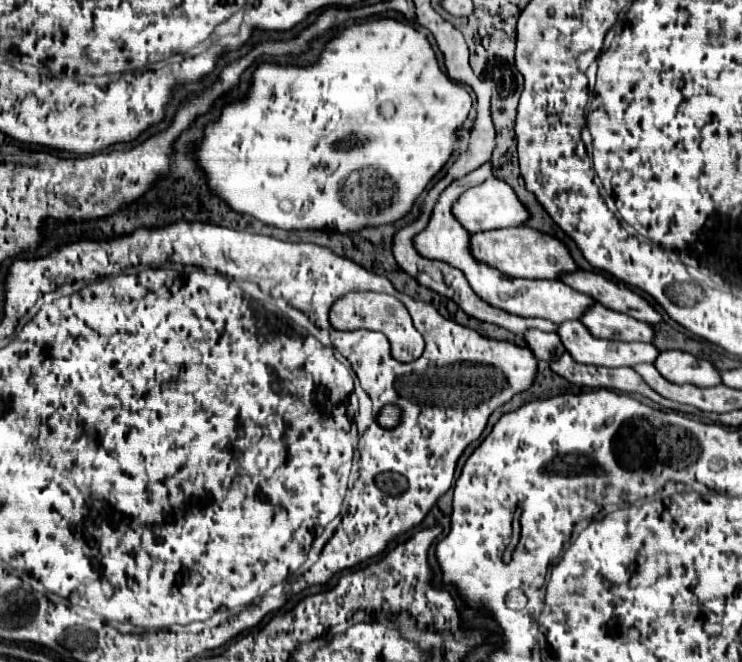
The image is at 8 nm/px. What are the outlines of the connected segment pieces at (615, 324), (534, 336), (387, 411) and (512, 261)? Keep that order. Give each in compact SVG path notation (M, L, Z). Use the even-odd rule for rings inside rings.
M594 302L578 320L596 338L624 340L624 342L652 342L654 340L652 326L640 320L634 320L626 314L618 314L610 308L604 308L598 302Z
M532 328L530 332L524 332L522 336L524 336L526 346L534 350L534 356L540 360L552 362L552 360L558 360L558 356L566 352L560 338L554 332L542 332L542 330Z
M386 404L386 406L382 408L382 412L378 412L378 418L376 418L378 426L382 426L382 428L386 428L386 430L396 428L396 426L400 424L400 420L402 420L400 408L394 406L394 404Z
M512 226L500 230L486 230L470 236L470 254L506 276L512 278L548 278L556 280L562 272L574 272L578 266L574 264L568 248L558 240L544 232L538 232L528 226Z

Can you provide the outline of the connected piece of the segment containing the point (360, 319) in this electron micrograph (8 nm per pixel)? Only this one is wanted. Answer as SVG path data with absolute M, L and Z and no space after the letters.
M348 292L346 296L338 298L332 308L330 308L330 326L338 330L358 330L358 328L368 328L368 330L378 330L386 334L392 346L392 354L398 362L412 362L414 358L422 356L424 352L424 340L412 326L412 318L408 310L402 306L400 300L388 294L376 294L376 292Z

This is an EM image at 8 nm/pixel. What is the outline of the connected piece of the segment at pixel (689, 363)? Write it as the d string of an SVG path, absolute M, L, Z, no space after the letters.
M682 350L660 352L658 360L654 360L654 366L666 380L674 384L696 384L696 386L722 384L720 372L708 360L700 360Z

